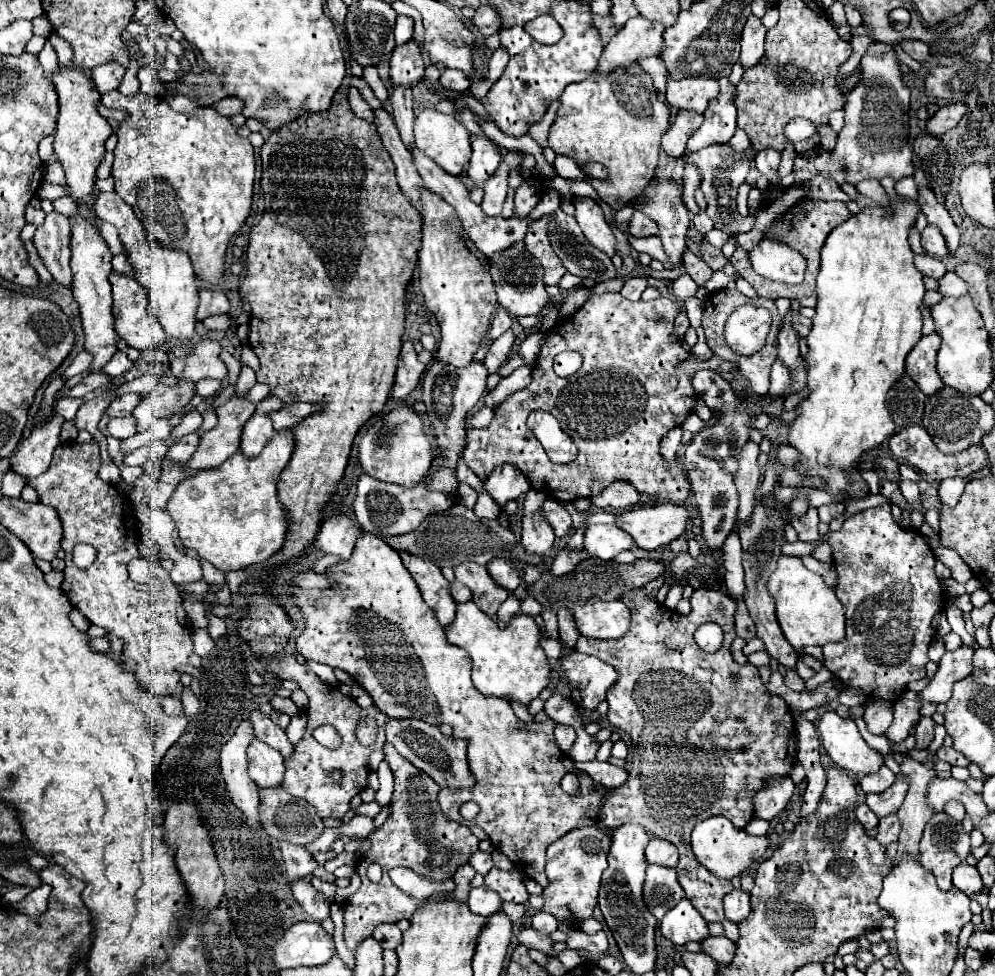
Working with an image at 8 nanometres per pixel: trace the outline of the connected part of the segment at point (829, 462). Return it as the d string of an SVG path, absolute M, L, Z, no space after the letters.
M905 200L905 202L891 202L895 212L893 214L887 214L885 208L863 208L861 214L857 216L851 216L847 222L843 222L841 226L837 226L825 240L823 248L821 248L821 270L819 270L819 276L817 276L817 314L813 316L813 326L811 326L811 332L807 334L807 356L805 356L805 368L807 368L807 390L809 390L809 396L805 402L799 402L797 404L797 418L793 420L793 424L789 426L789 436L787 436L787 444L797 448L799 450L799 460L797 460L797 472L803 476L803 478L819 478L825 486L823 490L829 492L829 494L837 494L837 492L845 492L845 500L855 500L855 498L865 498L869 496L869 486L867 482L861 478L861 472L859 472L859 458L867 452L867 446L879 446L881 444L881 438L889 438L895 430L895 424L889 416L889 410L885 406L885 396L889 392L889 388L905 374L905 356L913 350L913 346L919 342L921 338L921 312L917 310L921 300L923 300L923 294L925 294L925 286L923 286L923 274L915 268L913 264L913 250L909 248L909 242L907 242L907 234L909 234L909 228L915 224L917 220L917 212L919 212L919 206L915 200Z

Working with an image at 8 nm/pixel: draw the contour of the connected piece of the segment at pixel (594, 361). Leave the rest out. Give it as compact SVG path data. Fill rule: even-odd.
M619 292L615 294L595 294L589 298L571 318L561 318L547 334L547 342L541 348L537 362L533 366L533 382L507 396L497 408L493 408L493 420L487 428L469 430L467 432L467 448L463 452L465 464L481 478L489 478L493 468L501 464L511 464L529 478L529 484L537 490L543 490L551 498L559 502L573 502L577 498L589 498L601 494L611 482L627 480L631 482L639 494L649 494L663 502L677 502L679 506L685 504L689 496L689 480L685 478L683 464L673 460L673 464L665 462L659 452L661 438L675 426L681 426L683 420L695 412L695 404L699 400L697 392L691 386L691 378L697 370L713 370L723 374L727 380L735 378L737 362L727 362L723 358L709 358L699 360L689 354L679 340L673 338L673 320L679 312L679 302L671 298L657 298L651 302L631 302L623 298ZM564 350L575 350L583 356L583 366L577 374L569 378L559 378L553 372L554 357ZM533 410L551 412L561 428L575 440L579 448L579 456L575 462L569 464L553 464L547 458L545 448L535 438L531 428L525 424L527 416Z

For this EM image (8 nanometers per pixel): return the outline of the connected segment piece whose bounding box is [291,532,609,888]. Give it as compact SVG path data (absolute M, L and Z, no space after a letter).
M363 532L361 538L357 540L357 546L355 546L351 558L345 560L345 562L341 562L341 564L337 564L337 566L333 566L333 568L329 568L327 572L329 572L329 576L335 580L335 586L333 586L331 590L319 592L319 590L291 588L291 590L293 590L293 600L297 602L297 606L301 608L301 612L305 614L305 632L297 638L297 650L299 650L299 654L301 654L305 660L321 662L321 664L327 664L327 666L331 666L331 668L341 668L341 670L345 670L347 674L351 674L351 676L357 680L357 684L361 684L361 686L369 692L369 696L373 698L373 704L375 704L383 714L387 714L387 718L421 718L421 720L425 720L425 722L429 722L429 724L435 724L435 726L441 726L441 724L453 726L453 728L455 728L455 730L453 730L453 736L469 742L469 744L467 744L467 760L469 760L471 772L475 774L477 784L475 784L473 790L449 790L448 788L442 788L439 792L439 806L441 806L443 814L445 814L449 820L455 820L455 822L459 822L459 824L465 824L465 820L463 820L463 816L460 814L460 806L470 800L475 800L475 802L479 804L479 800L481 800L479 796L483 796L483 812L479 810L479 814L471 820L471 824L481 826L481 828L487 832L487 836L491 838L493 846L495 846L501 854L505 854L511 862L515 860L513 866L515 866L519 872L527 874L527 878L535 880L537 884L541 884L541 886L545 888L545 886L547 886L547 876L545 876L543 868L545 868L545 850L547 850L547 846L553 844L555 840L559 840L559 838L561 838L563 834L567 834L569 830L583 828L583 826L597 826L597 828L599 828L597 820L599 820L601 798L603 798L609 790L607 790L605 786L601 786L601 784L595 784L595 782L589 778L589 774L581 774L581 780L579 780L579 782L581 782L581 792L579 792L577 796L567 796L567 794L561 790L561 786L559 786L561 778L563 778L567 772L579 772L579 770L575 768L575 762L573 762L565 752L561 752L559 746L555 744L553 730L555 730L557 724L555 724L553 720L529 722L529 724L525 724L525 722L521 722L521 720L513 714L509 700L493 698L493 696L491 696L491 698L489 698L489 696L483 696L483 694L473 686L473 682L471 682L471 666L473 666L473 662L471 662L469 654L465 654L465 650L461 650L461 648L457 648L457 646L453 646L453 644L447 642L441 624L437 622L433 610L429 610L429 606L425 606L425 602L423 602L423 598L421 598L421 592L419 592L417 584L413 582L413 578L409 576L409 572L405 570L405 566L403 566L399 554L397 554L389 544L385 544L379 536L373 536L373 534Z

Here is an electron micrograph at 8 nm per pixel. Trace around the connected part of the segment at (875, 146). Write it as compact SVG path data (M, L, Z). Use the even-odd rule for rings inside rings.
M871 44L865 52L865 56L861 58L859 64L861 70L861 82L853 88L853 92L849 92L845 96L845 126L839 132L839 140L835 150L827 152L823 148L819 150L807 150L797 154L795 164L793 164L793 172L795 172L795 182L793 186L803 186L807 182L811 182L815 176L825 176L825 178L833 178L839 186L849 182L849 184L859 184L861 180L867 178L875 178L881 180L885 176L893 178L893 180L901 180L913 174L913 162L911 162L911 146L909 146L909 96L911 90L907 88L905 80L903 80L903 72L899 68L899 58L895 54L895 48L889 44Z

